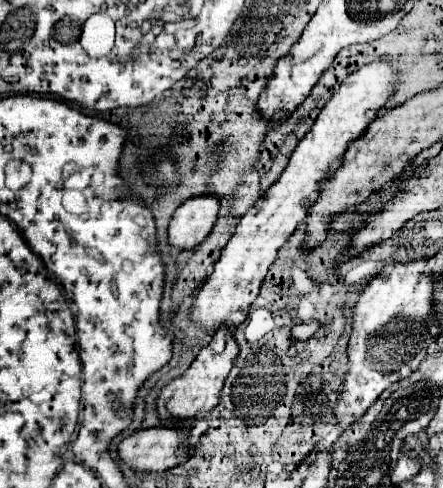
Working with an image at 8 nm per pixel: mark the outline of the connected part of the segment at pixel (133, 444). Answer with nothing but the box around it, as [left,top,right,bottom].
[117,428,185,472]

